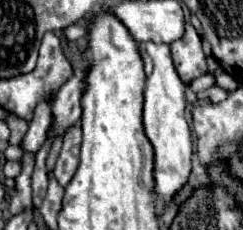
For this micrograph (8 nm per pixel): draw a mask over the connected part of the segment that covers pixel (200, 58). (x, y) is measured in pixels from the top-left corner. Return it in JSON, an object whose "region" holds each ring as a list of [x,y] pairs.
{"region":[[[187,23],[183,39],[171,43],[171,55],[173,55],[173,63],[175,63],[177,73],[185,83],[191,83],[193,79],[207,73],[205,53],[201,49],[201,39],[191,23]]]}

